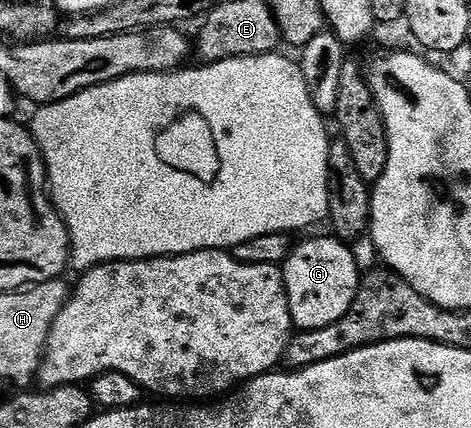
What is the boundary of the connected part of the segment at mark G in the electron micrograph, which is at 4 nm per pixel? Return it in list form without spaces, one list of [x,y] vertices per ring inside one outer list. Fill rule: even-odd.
[[[334,235],[311,237],[294,246],[283,262],[283,282],[289,299],[291,324],[296,330],[320,329],[337,323],[353,307],[361,284],[354,248]]]

